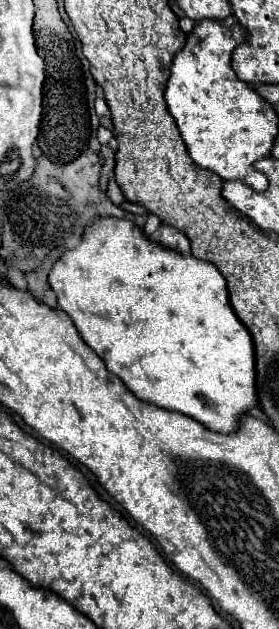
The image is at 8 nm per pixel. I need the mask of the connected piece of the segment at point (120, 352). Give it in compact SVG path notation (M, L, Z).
M107 217L107 219L95 221L91 227L87 227L81 245L63 253L63 257L53 265L53 269L49 273L49 283L57 295L59 307L73 319L83 341L87 341L87 345L105 361L107 369L111 373L115 373L129 387L129 391L133 391L139 399L153 403L157 407L163 407L163 409L179 411L179 413L199 421L201 425L205 425L209 431L215 431L215 433L237 431L241 425L241 417L245 417L253 407L259 405L259 401L255 401L255 349L253 349L251 333L247 333L247 327L241 325L239 317L231 309L227 281L219 273L219 269L215 269L215 265L211 265L207 261L199 261L195 257L183 257L171 249L165 249L153 241L147 241L143 231L137 229L131 221Z

